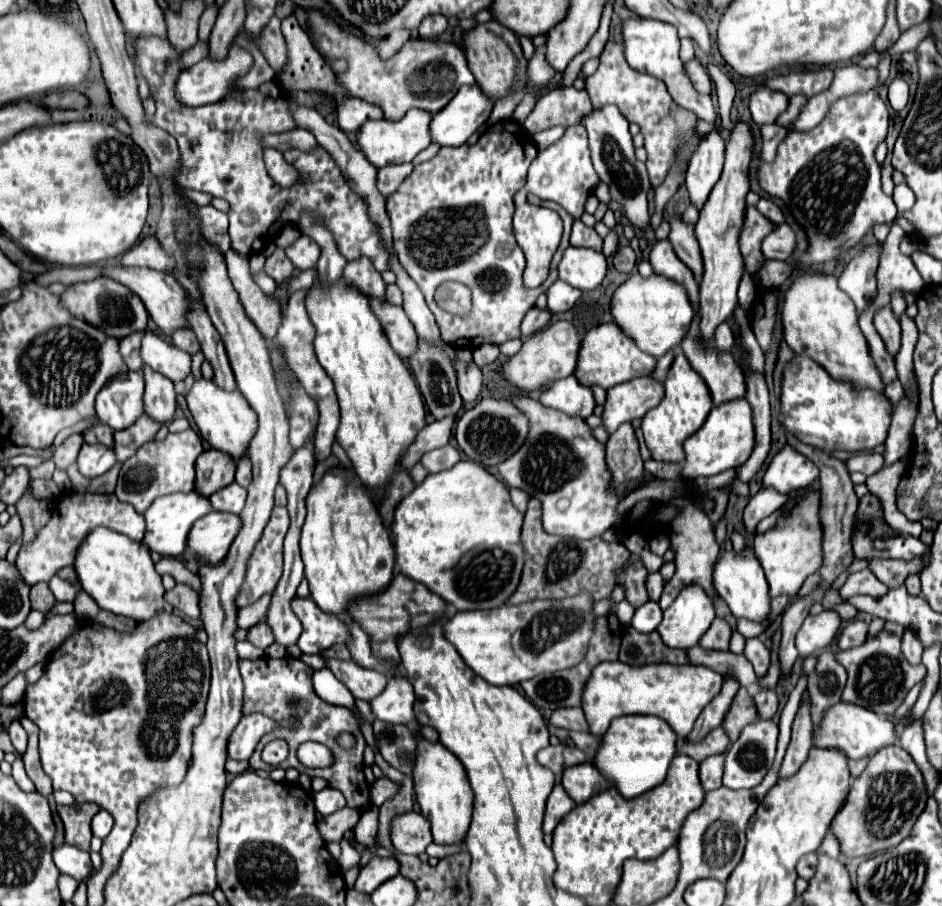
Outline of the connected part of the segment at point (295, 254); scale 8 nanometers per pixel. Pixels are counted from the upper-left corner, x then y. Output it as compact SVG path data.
M299 236L291 246L285 248L285 256L293 262L295 268L309 270L317 266L319 246L313 240L307 240L307 236Z

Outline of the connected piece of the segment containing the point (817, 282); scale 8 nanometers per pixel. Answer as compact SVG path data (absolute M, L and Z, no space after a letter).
M831 274L799 276L785 294L781 320L785 342L789 348L793 348L793 352L813 358L835 380L847 382L857 390L875 390L879 394L885 392L885 382L875 362L871 360L869 344L863 332L859 330L855 304L847 294L839 290L835 276Z

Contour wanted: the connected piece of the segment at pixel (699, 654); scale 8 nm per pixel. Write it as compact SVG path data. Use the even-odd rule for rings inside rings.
M695 646L689 650L689 660L693 664L701 664L707 668L713 668L721 676L731 676L739 682L739 686L757 684L759 676L755 674L751 662L743 654L733 654L729 650L705 650L701 646Z

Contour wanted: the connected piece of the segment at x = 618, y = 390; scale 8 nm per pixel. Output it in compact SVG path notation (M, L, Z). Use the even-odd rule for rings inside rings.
M651 376L635 378L607 390L603 410L603 428L613 434L621 424L643 418L663 398L663 384Z

